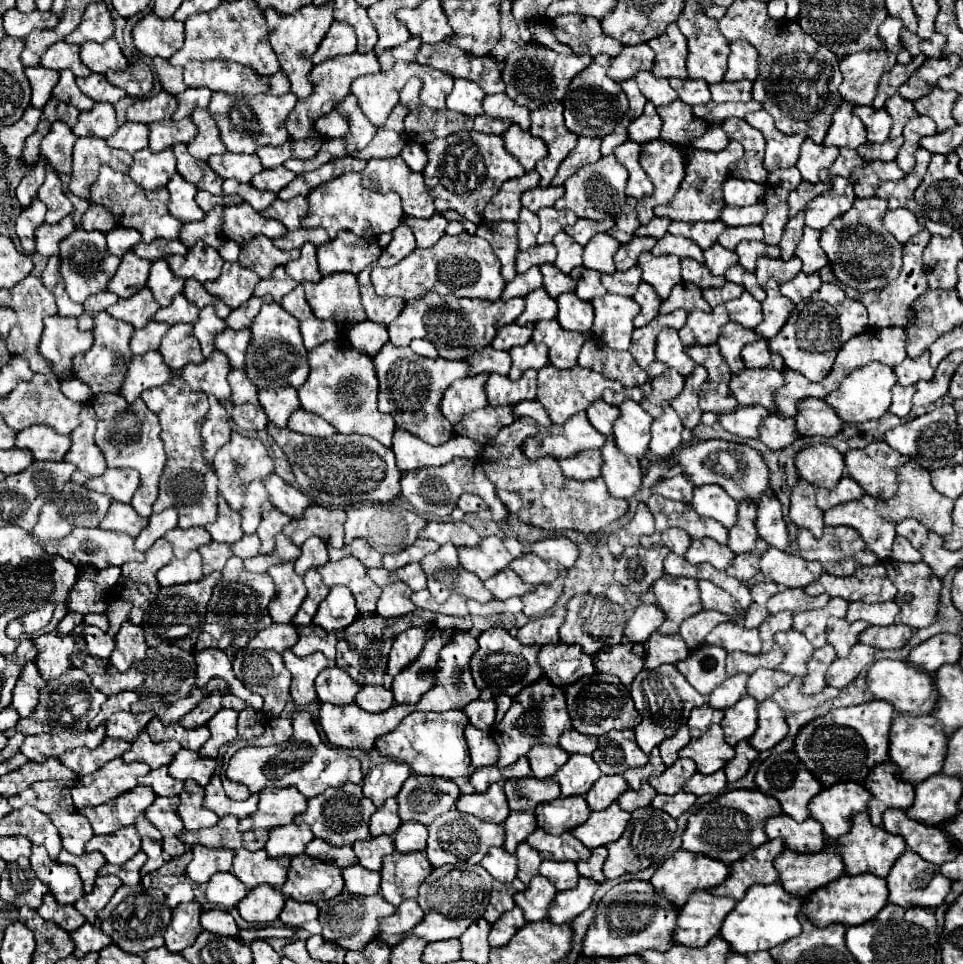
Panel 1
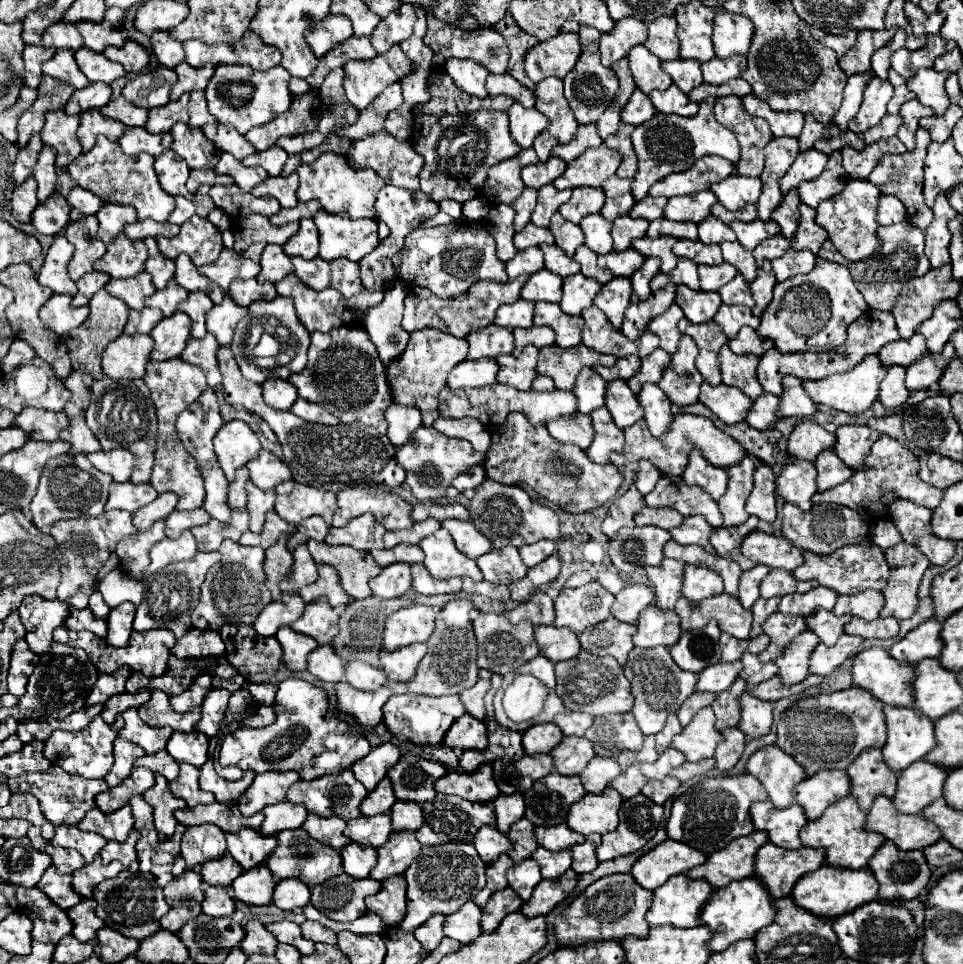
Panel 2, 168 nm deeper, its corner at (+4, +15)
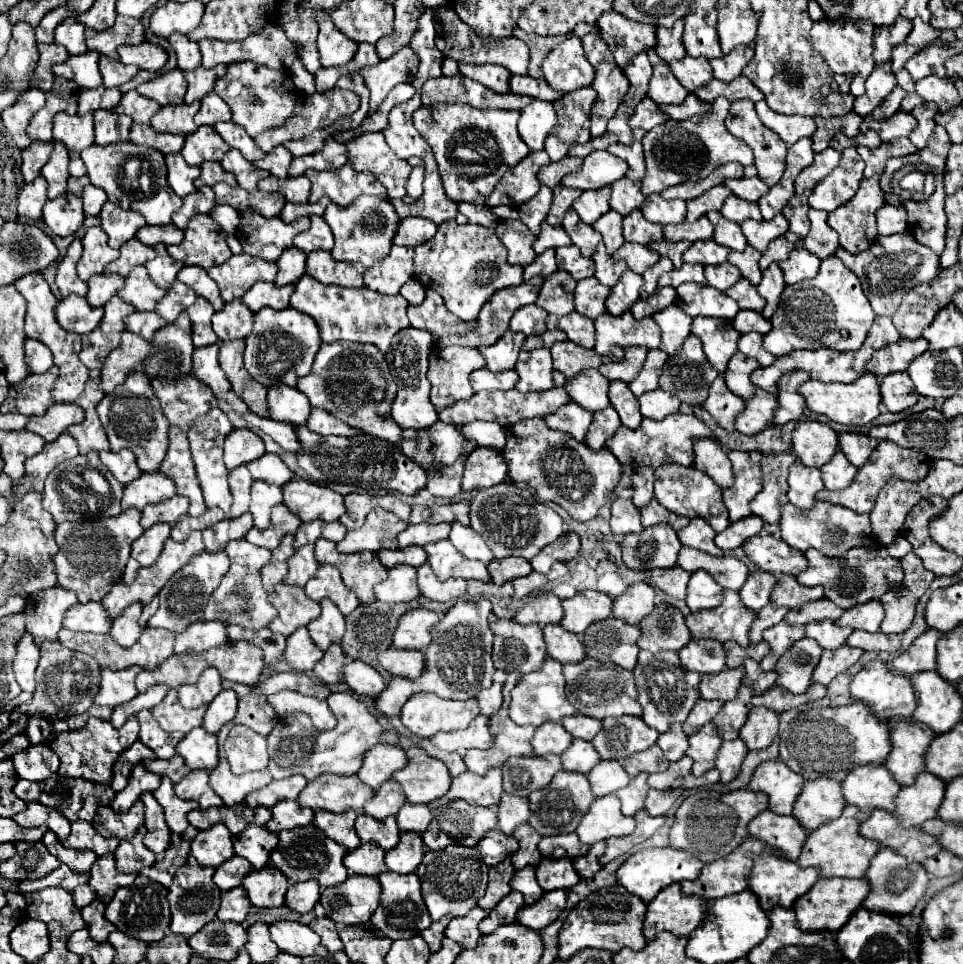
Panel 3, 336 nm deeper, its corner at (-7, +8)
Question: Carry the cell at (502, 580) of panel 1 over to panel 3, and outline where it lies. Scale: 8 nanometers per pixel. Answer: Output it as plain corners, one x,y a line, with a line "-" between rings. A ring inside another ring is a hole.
507,557
507,559
493,559
491,565
487,565
491,581
497,585
503,585
507,581
513,581
517,577
527,577
533,569
529,565
527,559
519,559
519,557

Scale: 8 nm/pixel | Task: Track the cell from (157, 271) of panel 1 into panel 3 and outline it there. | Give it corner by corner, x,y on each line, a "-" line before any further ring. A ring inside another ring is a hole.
155,245
155,251
157,251
157,257
155,257
153,261
149,261
145,267
147,267
151,279
153,279
161,289
169,291
171,285
173,285
173,281
175,281
175,277
177,277
177,273
179,273
179,269
181,269
183,265
167,255
165,245

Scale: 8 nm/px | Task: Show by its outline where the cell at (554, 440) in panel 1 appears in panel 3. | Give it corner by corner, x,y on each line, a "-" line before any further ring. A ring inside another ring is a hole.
509,389
509,391
481,391
475,393
471,399
465,401
455,401
451,407
447,407
445,411
439,413
439,419
445,423
453,423
453,425
467,425
475,419
483,419
483,421
495,421
501,427
509,427
515,425
521,419
527,417
547,417
553,415
559,407
567,405
571,401
569,393
565,389
549,389
549,391
541,391
541,393
529,393
523,395
517,389

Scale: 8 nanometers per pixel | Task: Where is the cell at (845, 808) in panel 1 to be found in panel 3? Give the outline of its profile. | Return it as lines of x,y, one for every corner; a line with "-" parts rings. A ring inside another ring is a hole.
817,779
807,781
803,787
803,793
795,801
793,817
799,819
799,823
813,831
823,823
833,821
839,817
847,801
843,799
841,783
835,779

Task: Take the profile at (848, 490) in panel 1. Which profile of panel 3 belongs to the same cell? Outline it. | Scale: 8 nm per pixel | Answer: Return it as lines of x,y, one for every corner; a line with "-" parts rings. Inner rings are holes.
837,451
833,459
821,467
821,471
823,471
823,483
829,491
849,487
857,475
857,467
851,465
841,451

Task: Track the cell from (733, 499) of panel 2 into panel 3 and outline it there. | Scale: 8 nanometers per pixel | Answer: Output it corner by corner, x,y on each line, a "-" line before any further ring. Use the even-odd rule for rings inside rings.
729,451
729,459
733,463
735,485
723,491
723,501
729,509
731,523
745,519
751,515
749,503
761,491
761,467
751,459
749,453
743,451

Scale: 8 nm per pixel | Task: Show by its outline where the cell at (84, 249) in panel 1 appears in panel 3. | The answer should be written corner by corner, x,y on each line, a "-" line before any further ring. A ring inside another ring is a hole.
89,227
83,237
83,257
77,263
77,273
81,281
103,273
105,265
119,257
117,249
107,245
107,233
101,227

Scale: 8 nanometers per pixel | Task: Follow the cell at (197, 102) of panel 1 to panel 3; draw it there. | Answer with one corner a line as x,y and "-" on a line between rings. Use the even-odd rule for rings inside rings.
217,65
213,69
203,69
197,67
193,71
187,71
187,95
185,95
185,103
191,105
197,99
203,99
205,95
209,95
217,83
217,79
221,79
225,75
225,65

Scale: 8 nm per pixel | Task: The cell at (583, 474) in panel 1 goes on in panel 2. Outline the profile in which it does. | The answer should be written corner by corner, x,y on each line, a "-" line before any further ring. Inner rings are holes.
576,412
576,420
552,420
546,428
558,442
576,444
582,450
586,450
594,438
590,416
582,416
580,412

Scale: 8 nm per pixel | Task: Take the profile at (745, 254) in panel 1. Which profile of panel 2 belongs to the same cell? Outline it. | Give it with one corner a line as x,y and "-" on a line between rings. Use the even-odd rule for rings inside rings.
734,220
730,224
730,228
736,232
738,236
738,242
746,248
746,250
754,250
756,244
760,244
760,240
766,240
770,236
776,236
780,234
780,226
774,222
774,220
768,220
768,222
762,222
762,220
754,220
754,222
738,222

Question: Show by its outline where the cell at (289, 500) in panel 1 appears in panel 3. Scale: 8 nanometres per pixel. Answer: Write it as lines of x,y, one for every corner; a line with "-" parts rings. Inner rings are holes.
265,453
255,463
249,463
247,469
251,471
253,479
259,479
277,487
283,487
293,479
293,471
279,459
279,455
273,455
273,453

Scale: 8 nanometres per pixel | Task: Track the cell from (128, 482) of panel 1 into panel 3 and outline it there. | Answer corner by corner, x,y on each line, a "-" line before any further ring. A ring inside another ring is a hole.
103,451
103,453
99,453
99,457
107,465
107,469
115,475
115,479
121,481
123,485
135,481
141,475
141,471
135,463
135,455
131,455
131,451
119,451
119,453

